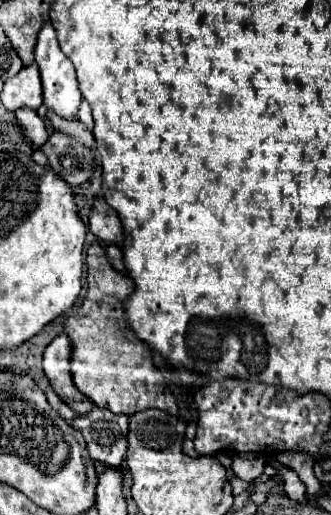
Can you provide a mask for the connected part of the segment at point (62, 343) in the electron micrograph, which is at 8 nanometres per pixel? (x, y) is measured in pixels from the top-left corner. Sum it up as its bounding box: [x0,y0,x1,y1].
[44,335,94,413]

